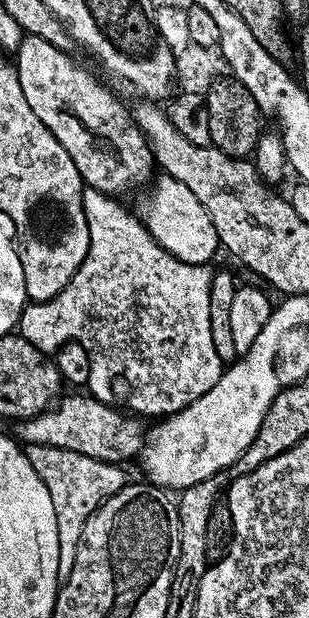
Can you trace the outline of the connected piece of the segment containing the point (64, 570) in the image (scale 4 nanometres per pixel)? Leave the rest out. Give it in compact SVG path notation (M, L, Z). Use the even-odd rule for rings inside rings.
M27 443L24 447L28 461L44 486L48 489L50 507L56 509L56 537L60 561L58 562L58 581L68 581L68 573L74 564L76 549L80 541L80 533L88 521L88 517L108 497L112 497L121 487L126 486L128 476L126 467L117 463L105 463L92 457L84 457L84 453L72 453L68 449L49 447Z

